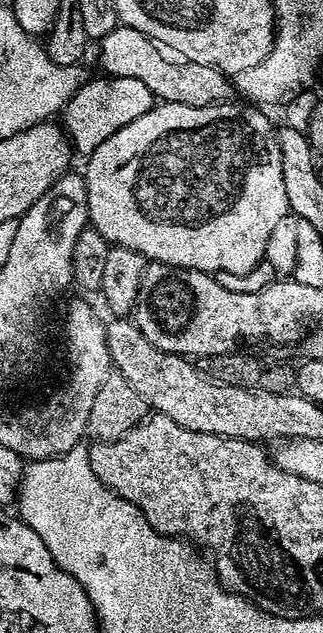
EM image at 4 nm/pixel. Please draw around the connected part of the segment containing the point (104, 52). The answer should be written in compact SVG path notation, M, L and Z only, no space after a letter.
M118 26L115 31L108 33L108 37L101 39L97 47L98 59L102 62L102 67L106 70L103 72L107 76L136 77L136 81L144 81L144 85L148 85L155 100L163 103L209 107L225 104L226 98L230 95L231 80L221 71L199 63L178 62L173 58L165 59L154 40L131 27Z

